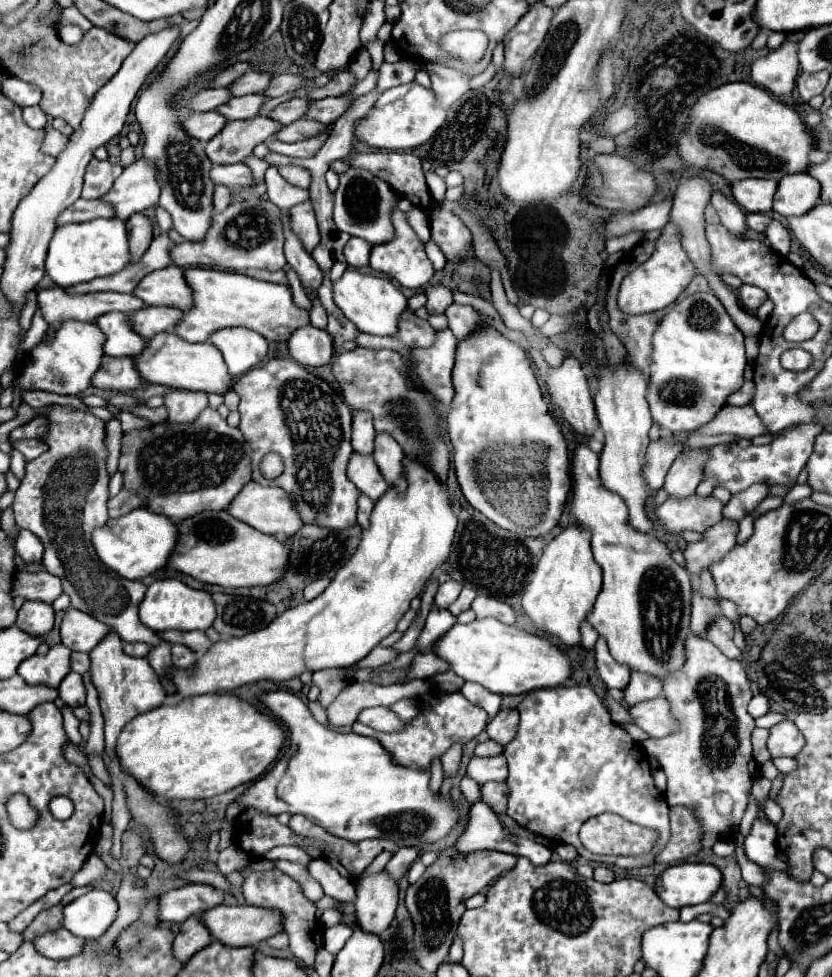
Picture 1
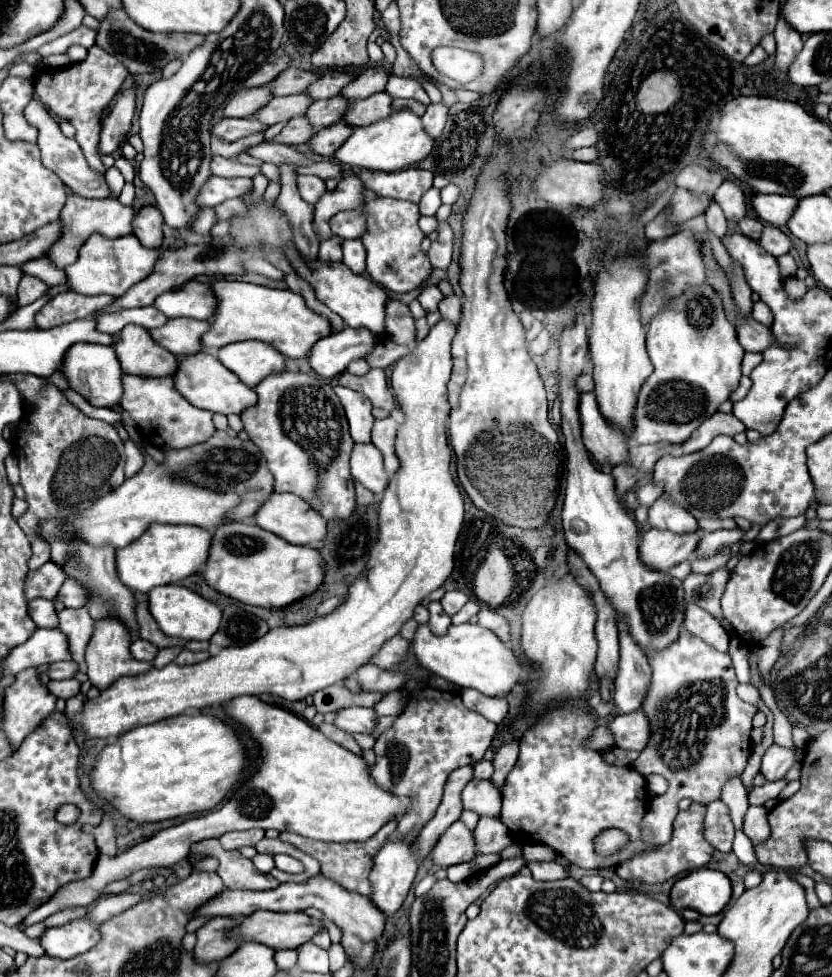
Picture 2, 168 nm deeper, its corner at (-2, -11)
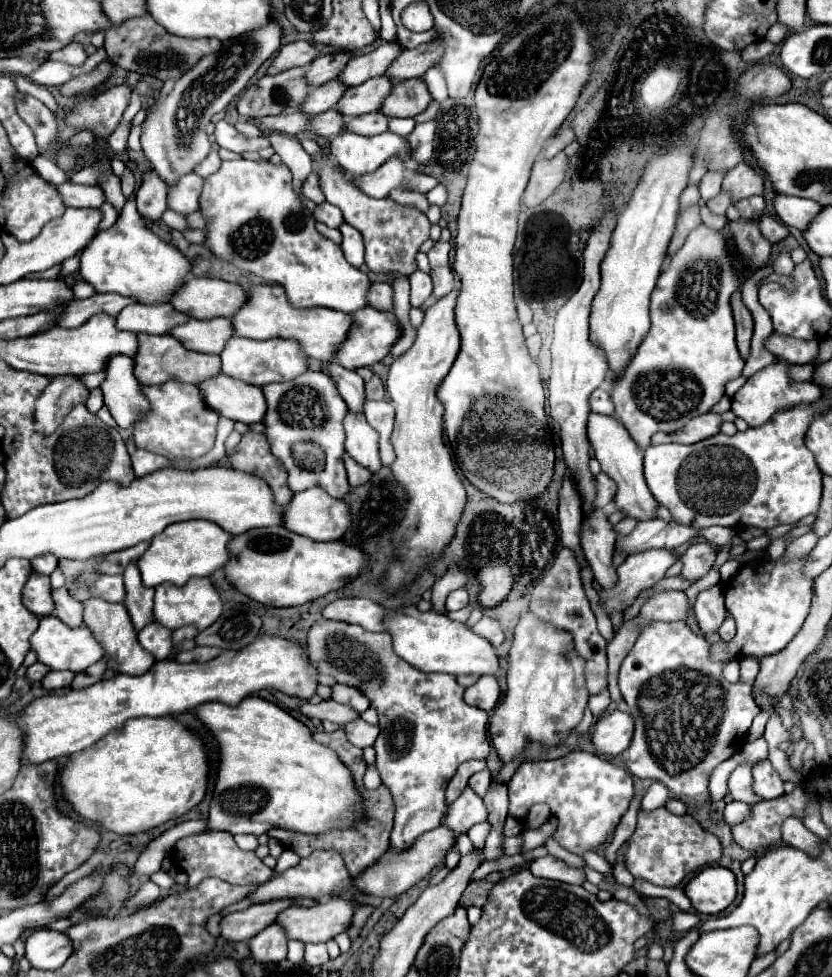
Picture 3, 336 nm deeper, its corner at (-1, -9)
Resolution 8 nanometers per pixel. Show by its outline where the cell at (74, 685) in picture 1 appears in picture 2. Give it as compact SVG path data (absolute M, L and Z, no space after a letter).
M63 679L63 681L49 681L47 683L47 689L55 695L55 697L61 697L61 699L69 699L73 695L79 693L81 689L81 683L77 679Z

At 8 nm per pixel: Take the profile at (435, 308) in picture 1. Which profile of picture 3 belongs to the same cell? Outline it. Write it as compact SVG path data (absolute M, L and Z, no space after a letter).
M414 271L408 279L410 279L410 287L412 287L410 303L412 303L412 307L420 307L432 295L432 279L430 279L430 275L426 275L422 271Z

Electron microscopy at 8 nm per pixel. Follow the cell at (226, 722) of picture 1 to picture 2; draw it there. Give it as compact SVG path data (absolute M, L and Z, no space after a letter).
M177 715L135 727L109 743L95 759L91 787L125 819L155 823L213 809L239 781L245 751L235 731L211 715Z

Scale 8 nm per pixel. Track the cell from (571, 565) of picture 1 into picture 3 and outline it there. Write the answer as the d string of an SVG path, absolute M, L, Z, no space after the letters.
M524 611L514 629L514 643L508 655L508 691L502 701L490 715L490 741L496 747L502 763L512 761L530 741L540 741L544 745L558 745L566 735L582 721L582 713L588 705L588 687L584 681L584 657L580 657L572 643L572 633L560 629L548 621L534 617L532 611Z

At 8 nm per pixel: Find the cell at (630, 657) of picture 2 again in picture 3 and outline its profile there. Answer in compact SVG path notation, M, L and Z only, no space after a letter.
M596 509L592 517L582 523L582 545L584 555L592 567L594 581L598 581L598 585L604 589L612 589L616 583L616 567L612 565L614 543L614 527L608 523L606 515Z

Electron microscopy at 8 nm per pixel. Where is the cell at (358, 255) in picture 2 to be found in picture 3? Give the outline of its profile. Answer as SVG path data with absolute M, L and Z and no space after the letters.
M344 223L340 227L340 233L342 233L342 251L344 251L346 261L354 267L362 267L362 263L364 263L362 235L354 227L350 227L348 223Z

